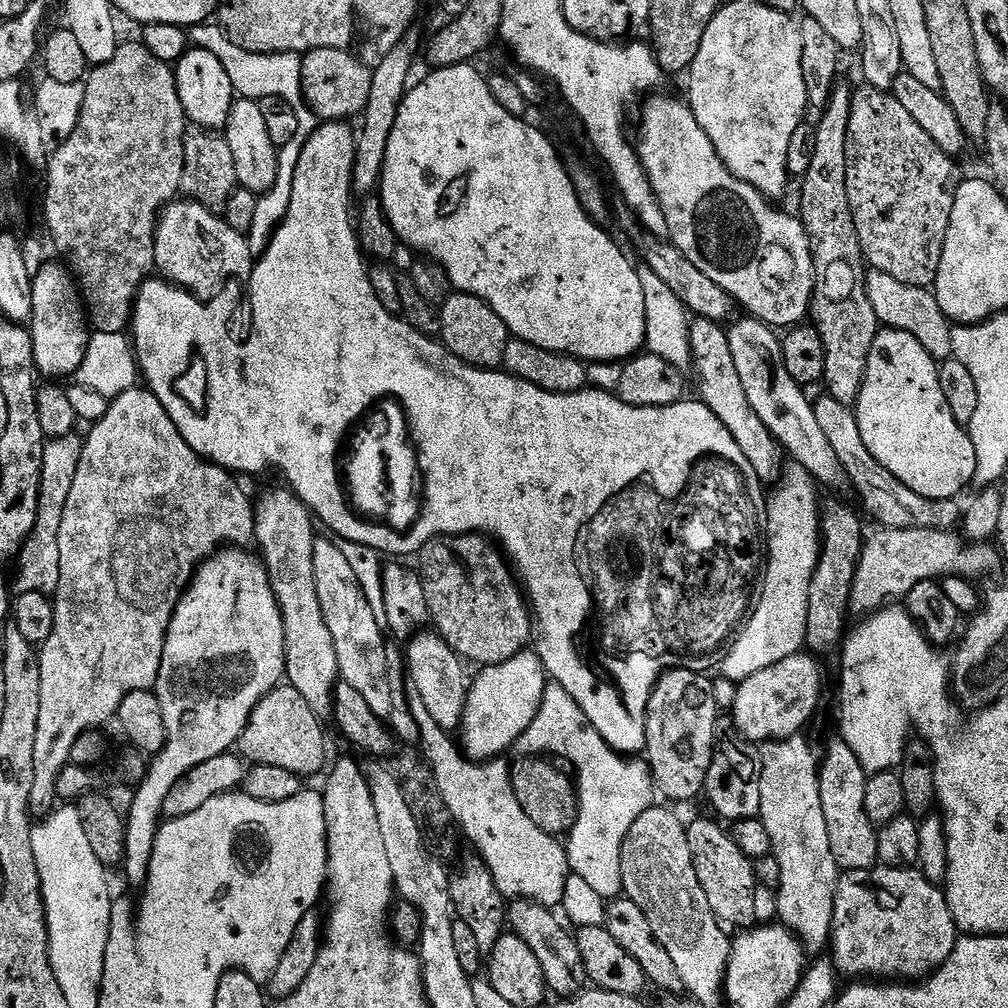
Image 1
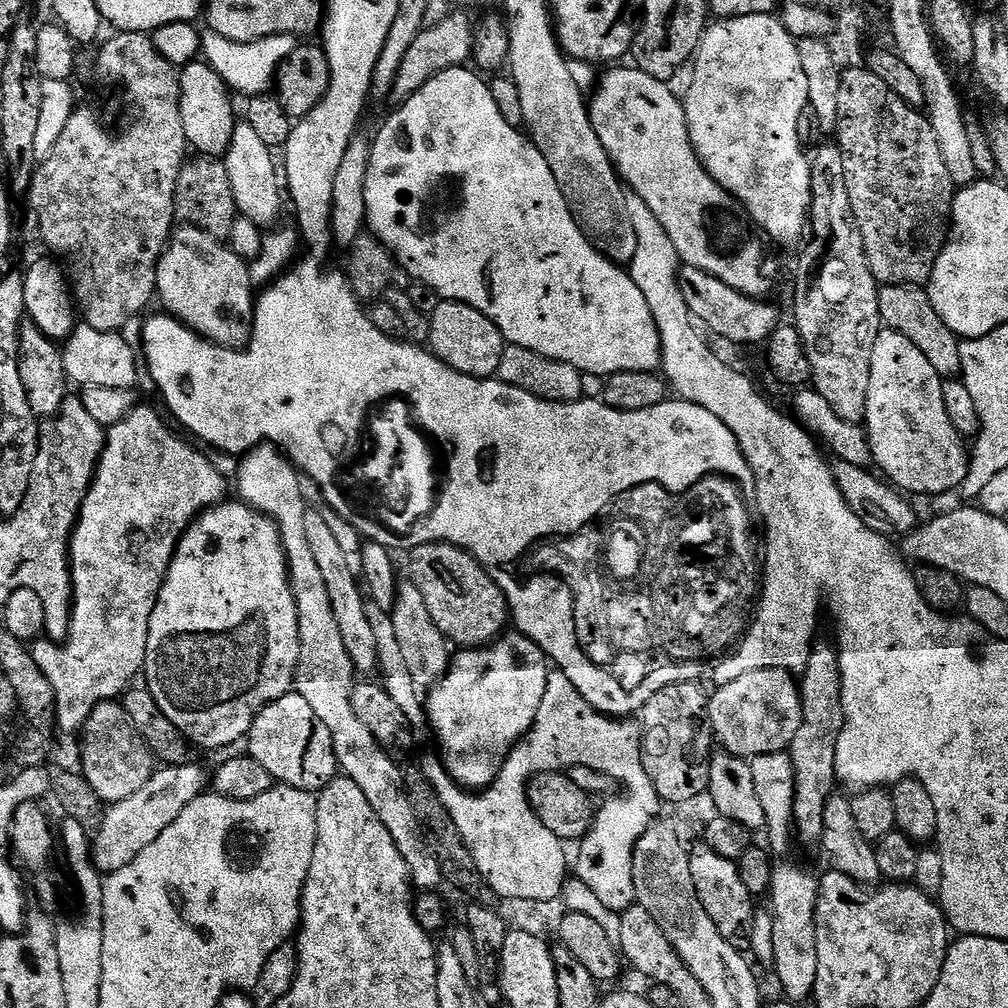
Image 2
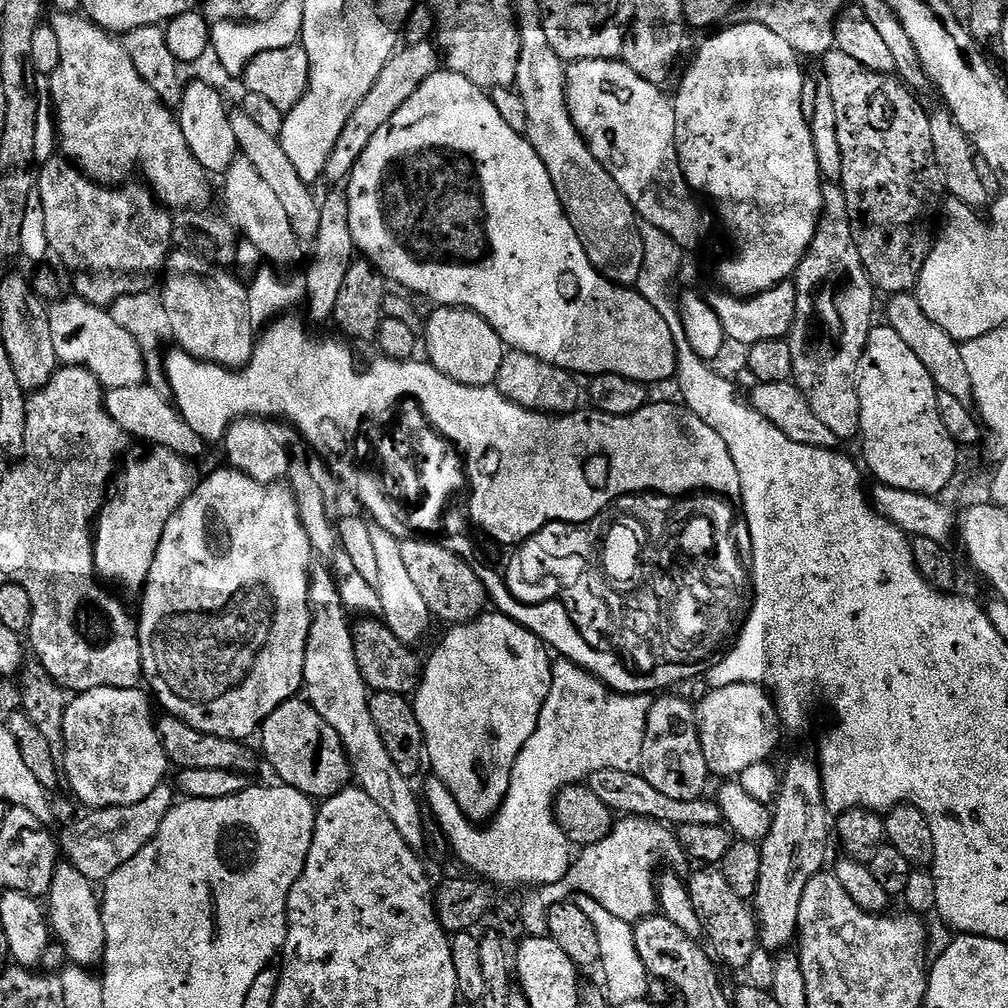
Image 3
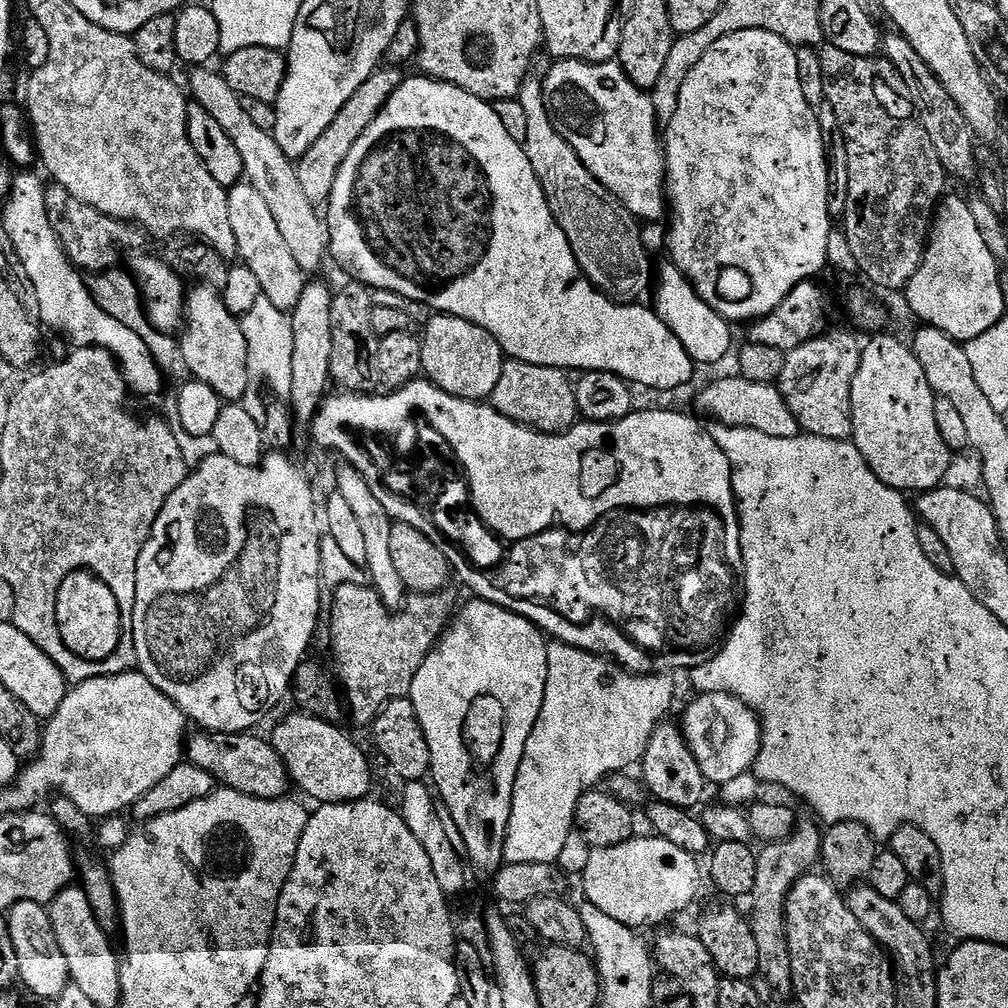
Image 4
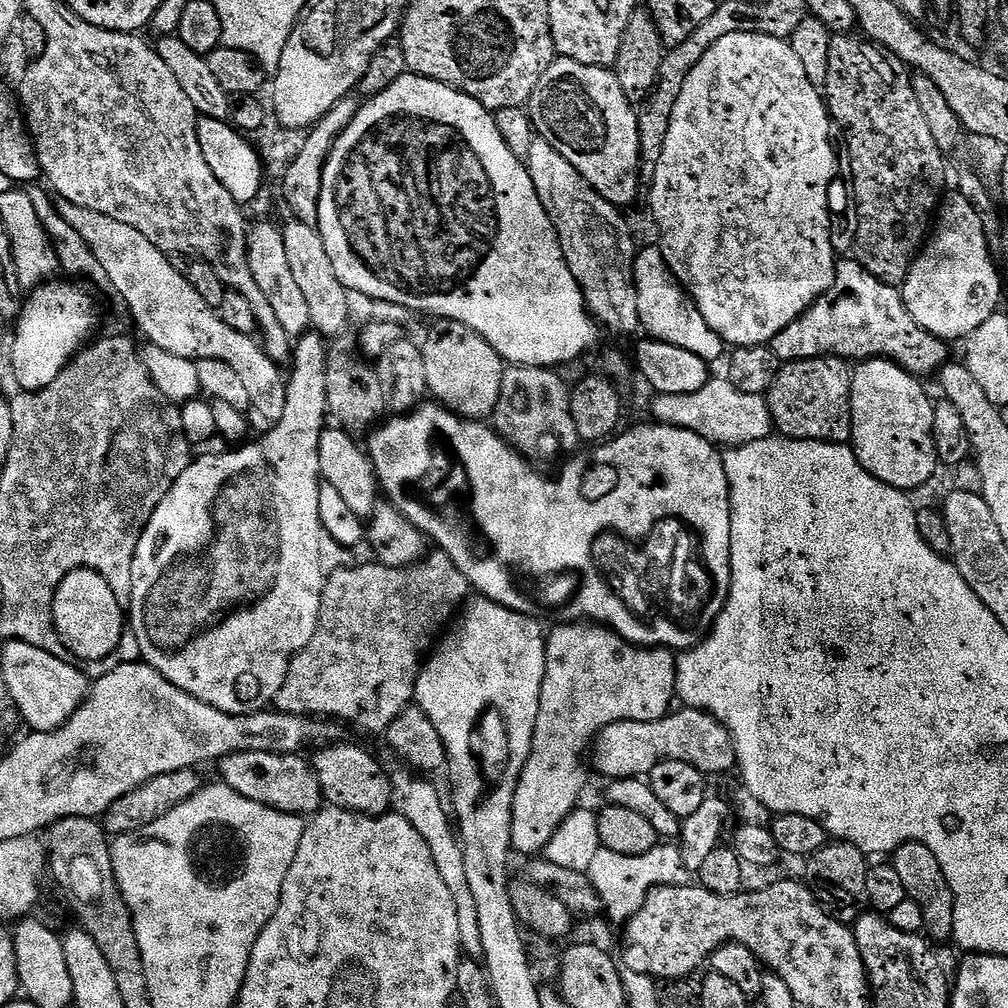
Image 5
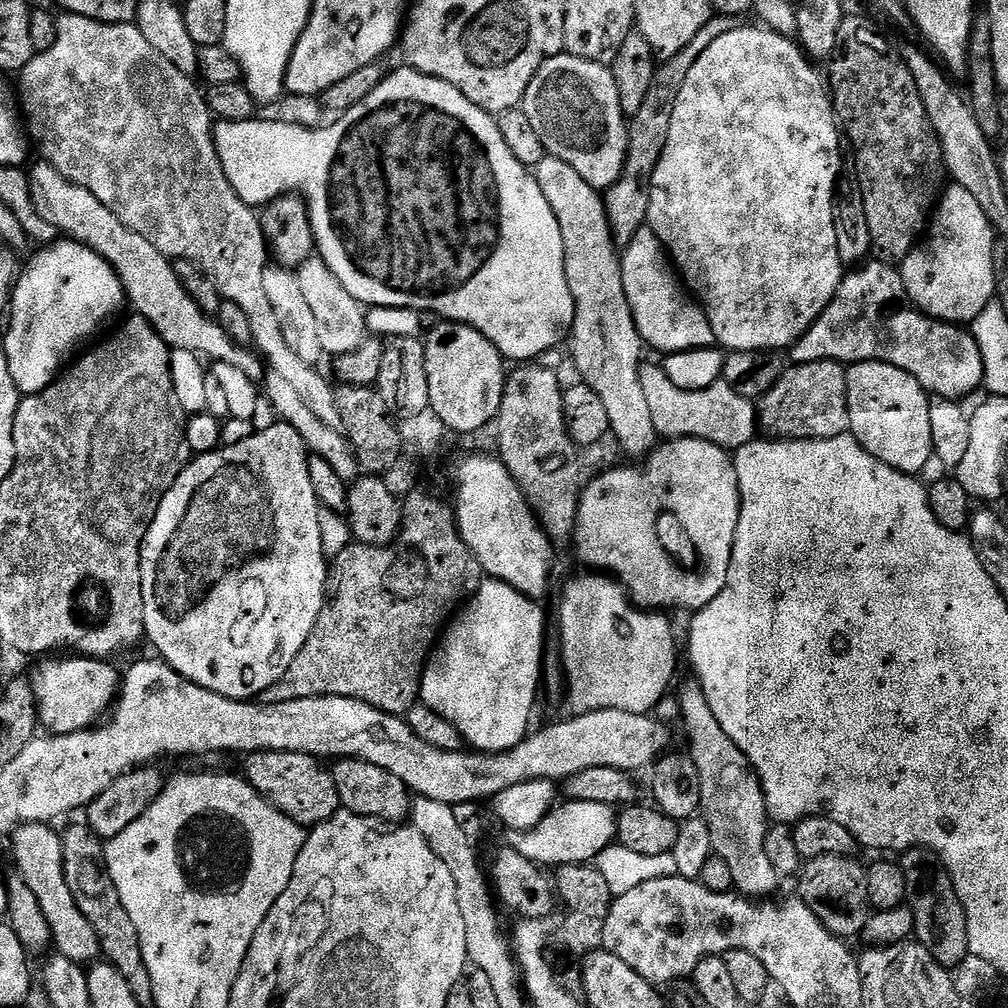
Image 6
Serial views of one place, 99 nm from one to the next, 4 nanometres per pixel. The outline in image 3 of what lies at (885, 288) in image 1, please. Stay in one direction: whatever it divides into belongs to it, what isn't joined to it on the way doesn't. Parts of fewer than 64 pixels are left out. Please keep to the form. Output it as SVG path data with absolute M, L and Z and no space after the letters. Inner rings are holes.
M898 292L887 297L888 300L888 320L887 327L894 329L898 338L918 354L918 362L926 366L926 374L935 382L939 391L958 398L965 406L972 404L972 387L970 386L970 374L966 371L966 361L962 359L960 344L942 330L942 326L934 326L930 318L926 318L926 313L922 311L922 306L918 306L915 295L912 292Z

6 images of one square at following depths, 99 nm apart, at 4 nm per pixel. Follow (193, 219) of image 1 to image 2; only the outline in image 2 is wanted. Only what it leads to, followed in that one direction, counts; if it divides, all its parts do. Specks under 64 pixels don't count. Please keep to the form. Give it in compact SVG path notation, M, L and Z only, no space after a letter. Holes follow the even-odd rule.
M191 226L177 227L172 233L162 258L158 262L156 296L164 303L167 315L181 320L195 335L219 344L222 348L240 348L249 341L249 295L254 291L252 276L248 273L249 261L242 259L225 241L206 234L206 230Z

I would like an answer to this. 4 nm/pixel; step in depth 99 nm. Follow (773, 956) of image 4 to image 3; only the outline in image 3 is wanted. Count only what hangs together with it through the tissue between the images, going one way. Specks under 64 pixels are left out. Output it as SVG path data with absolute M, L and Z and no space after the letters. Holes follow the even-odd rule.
M796 756L785 768L780 777L780 792L776 795L772 809L770 834L759 843L762 854L762 874L758 876L758 890L754 897L756 928L760 931L759 947L773 954L783 953L793 947L798 936L798 910L802 906L802 890L806 882L819 872L825 871L824 859L828 856L828 836L830 840L830 813L824 797L824 783L820 777L820 766L808 756Z

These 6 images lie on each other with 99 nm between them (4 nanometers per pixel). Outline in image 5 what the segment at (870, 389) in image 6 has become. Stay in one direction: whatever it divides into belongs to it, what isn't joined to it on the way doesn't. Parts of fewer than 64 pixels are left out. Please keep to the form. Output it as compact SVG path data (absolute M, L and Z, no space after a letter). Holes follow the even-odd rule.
M883 358L863 361L852 374L851 447L867 472L901 490L913 490L930 483L940 464L934 442L934 400L924 393L920 384L923 383L912 373L893 360Z

